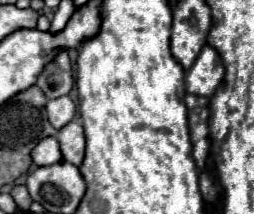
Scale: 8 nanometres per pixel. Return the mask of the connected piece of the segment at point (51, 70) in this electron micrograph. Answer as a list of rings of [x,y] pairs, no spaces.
[[[60,50],[56,58],[44,66],[44,70],[40,72],[36,80],[36,86],[46,94],[46,98],[66,96],[72,90],[74,86],[72,64],[70,64],[66,50]]]

